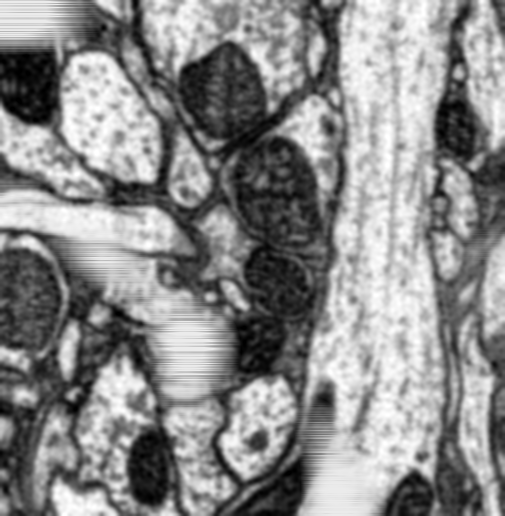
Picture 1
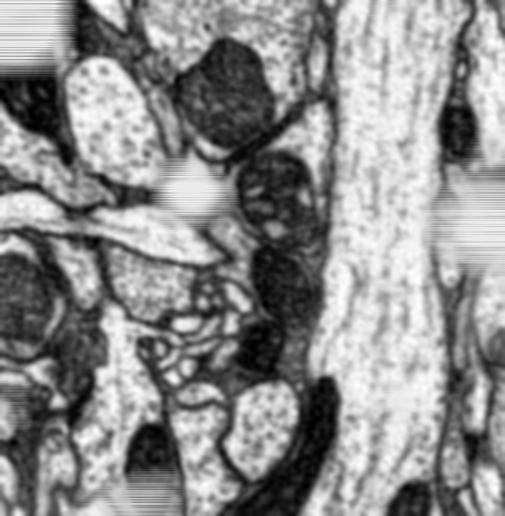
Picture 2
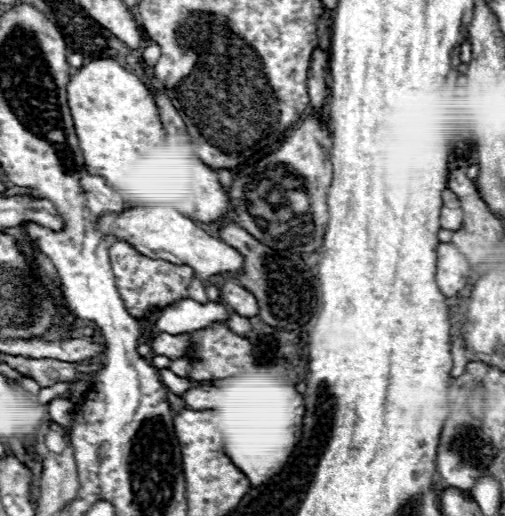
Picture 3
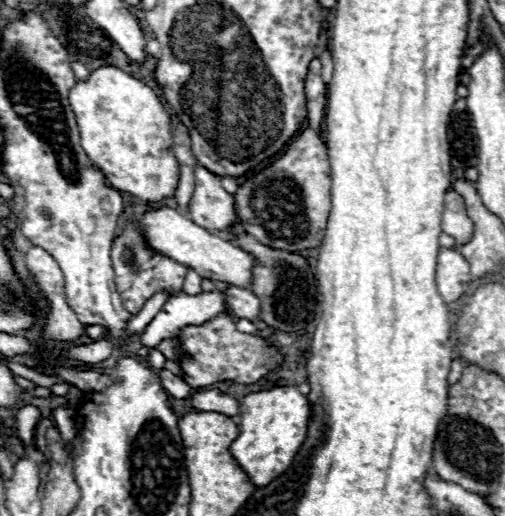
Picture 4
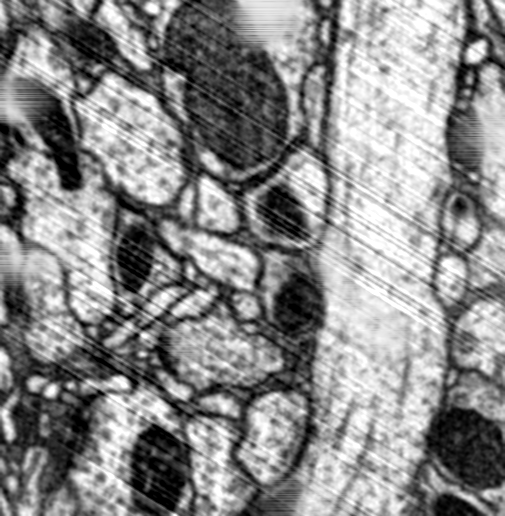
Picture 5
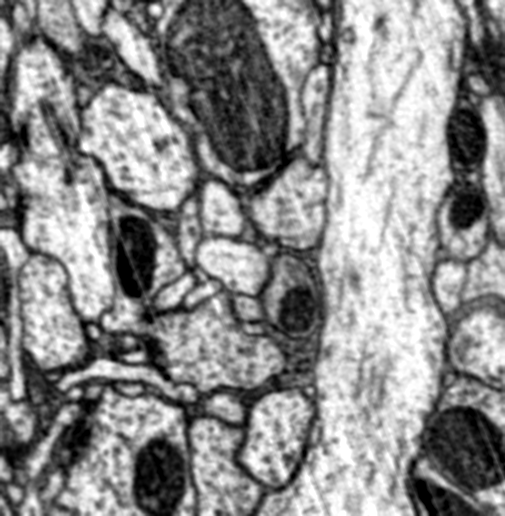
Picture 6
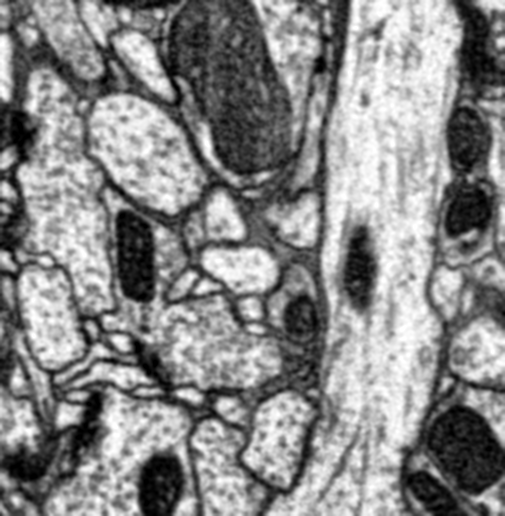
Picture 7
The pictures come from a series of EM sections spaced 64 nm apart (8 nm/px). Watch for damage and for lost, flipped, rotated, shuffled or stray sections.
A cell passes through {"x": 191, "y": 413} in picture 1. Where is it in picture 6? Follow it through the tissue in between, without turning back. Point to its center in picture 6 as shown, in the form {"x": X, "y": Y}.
{"x": 226, "y": 495}

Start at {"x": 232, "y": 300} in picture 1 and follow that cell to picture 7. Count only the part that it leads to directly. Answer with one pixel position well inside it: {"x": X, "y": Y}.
{"x": 250, "y": 309}

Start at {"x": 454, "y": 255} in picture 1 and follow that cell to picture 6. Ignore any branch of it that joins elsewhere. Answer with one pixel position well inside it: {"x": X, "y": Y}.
{"x": 449, "y": 281}

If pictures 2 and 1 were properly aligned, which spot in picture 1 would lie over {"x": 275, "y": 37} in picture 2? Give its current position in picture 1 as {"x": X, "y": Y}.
{"x": 275, "y": 37}

